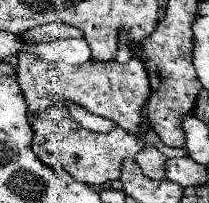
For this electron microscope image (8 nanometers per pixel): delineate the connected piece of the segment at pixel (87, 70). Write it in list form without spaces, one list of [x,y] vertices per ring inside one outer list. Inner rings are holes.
[[[19,54],[19,70],[21,74],[17,74],[17,78],[21,82],[21,90],[33,114],[53,104],[71,102],[71,104],[79,104],[91,114],[115,120],[117,126],[121,126],[125,132],[133,136],[139,136],[141,126],[147,122],[147,116],[143,114],[143,106],[151,94],[149,78],[143,62],[135,58],[127,60],[125,64],[117,60],[109,60],[109,62],[89,60],[81,66],[69,66],[69,64],[45,62],[33,58],[31,54]]]

